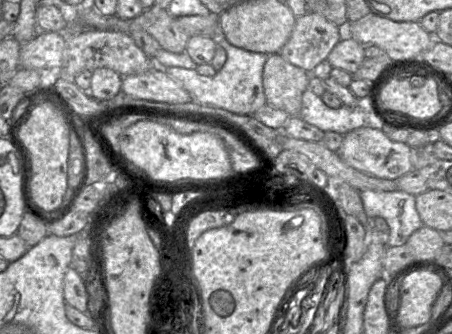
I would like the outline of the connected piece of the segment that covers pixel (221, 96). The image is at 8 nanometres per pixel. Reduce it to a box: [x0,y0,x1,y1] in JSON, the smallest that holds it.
[164,16,270,115]

